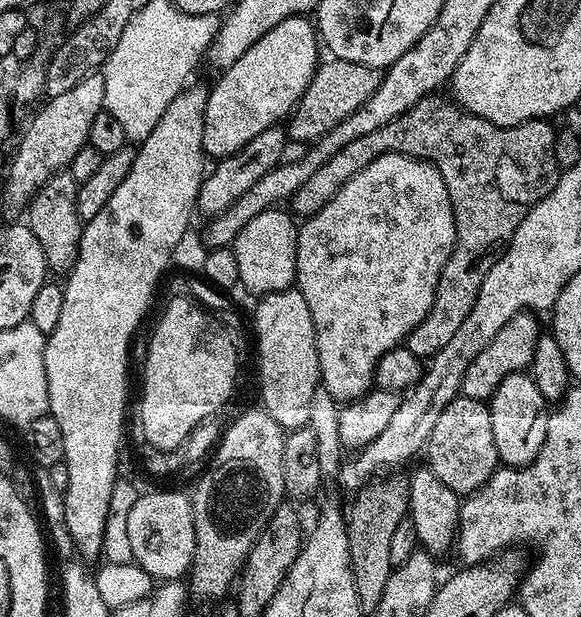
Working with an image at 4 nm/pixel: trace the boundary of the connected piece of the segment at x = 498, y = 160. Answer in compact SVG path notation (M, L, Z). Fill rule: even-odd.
M440 95L424 97L386 127L378 127L378 131L354 139L354 143L346 143L338 155L318 167L295 195L295 216L307 219L322 211L358 171L387 153L418 157L439 169L452 196L456 242L444 268L442 291L437 292L435 306L424 322L414 327L406 342L406 348L415 357L430 359L454 339L458 327L462 327L466 315L470 315L474 299L478 299L478 287L482 287L482 279L486 279L486 271L490 271L507 251L514 231L518 231L518 223L522 223L529 211L556 186L558 166L554 143L557 130L548 124L547 120L537 119L514 129L503 129L501 125L464 112L451 100L443 101Z

